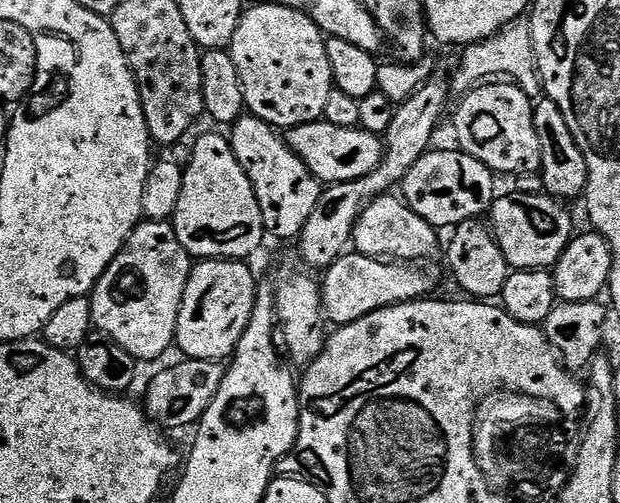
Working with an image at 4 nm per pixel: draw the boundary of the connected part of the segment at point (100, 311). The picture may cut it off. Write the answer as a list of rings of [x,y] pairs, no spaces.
[[[149,219],[139,223],[134,233],[126,239],[126,245],[106,267],[102,277],[94,283],[94,291],[88,297],[94,328],[103,336],[112,338],[116,346],[128,350],[128,354],[132,354],[139,362],[160,359],[174,344],[180,302],[191,267],[192,257],[184,250],[184,246],[180,246],[180,238],[176,238],[173,223]]]

